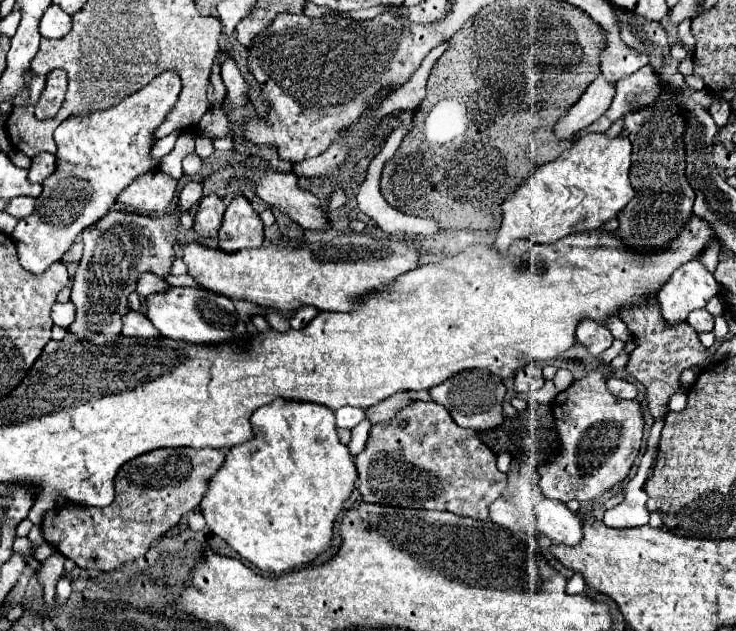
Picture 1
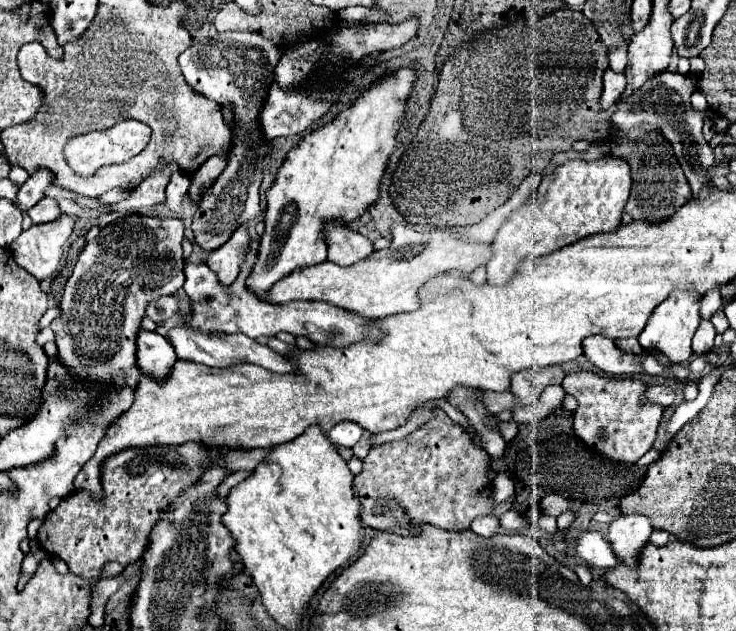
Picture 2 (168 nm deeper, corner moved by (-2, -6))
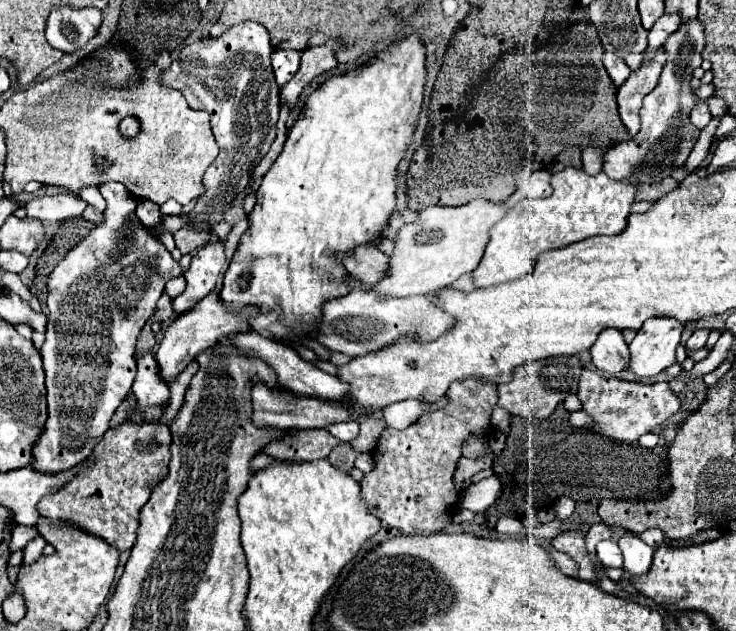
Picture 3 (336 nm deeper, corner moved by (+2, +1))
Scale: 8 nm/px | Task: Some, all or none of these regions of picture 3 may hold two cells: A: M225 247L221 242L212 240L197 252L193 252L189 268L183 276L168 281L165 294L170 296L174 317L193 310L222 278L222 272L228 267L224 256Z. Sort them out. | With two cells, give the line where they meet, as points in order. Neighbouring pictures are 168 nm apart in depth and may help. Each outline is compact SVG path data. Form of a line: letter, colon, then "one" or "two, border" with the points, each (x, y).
A: two, border (183, 276), (185, 280), (184, 289), (171, 299)

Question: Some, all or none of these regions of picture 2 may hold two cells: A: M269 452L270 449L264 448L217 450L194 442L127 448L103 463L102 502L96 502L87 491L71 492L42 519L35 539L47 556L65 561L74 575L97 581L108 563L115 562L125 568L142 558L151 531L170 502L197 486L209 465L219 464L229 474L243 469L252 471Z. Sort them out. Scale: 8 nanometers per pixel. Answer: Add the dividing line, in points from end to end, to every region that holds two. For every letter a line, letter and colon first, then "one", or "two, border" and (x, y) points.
A: one

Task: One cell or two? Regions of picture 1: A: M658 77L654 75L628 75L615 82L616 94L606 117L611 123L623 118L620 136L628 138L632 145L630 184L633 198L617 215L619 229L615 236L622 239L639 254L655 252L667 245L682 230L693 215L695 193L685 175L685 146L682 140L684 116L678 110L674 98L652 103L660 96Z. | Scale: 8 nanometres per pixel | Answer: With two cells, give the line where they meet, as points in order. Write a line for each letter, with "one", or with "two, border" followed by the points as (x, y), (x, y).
A: two, border (650, 106), (636, 109), (622, 117)

